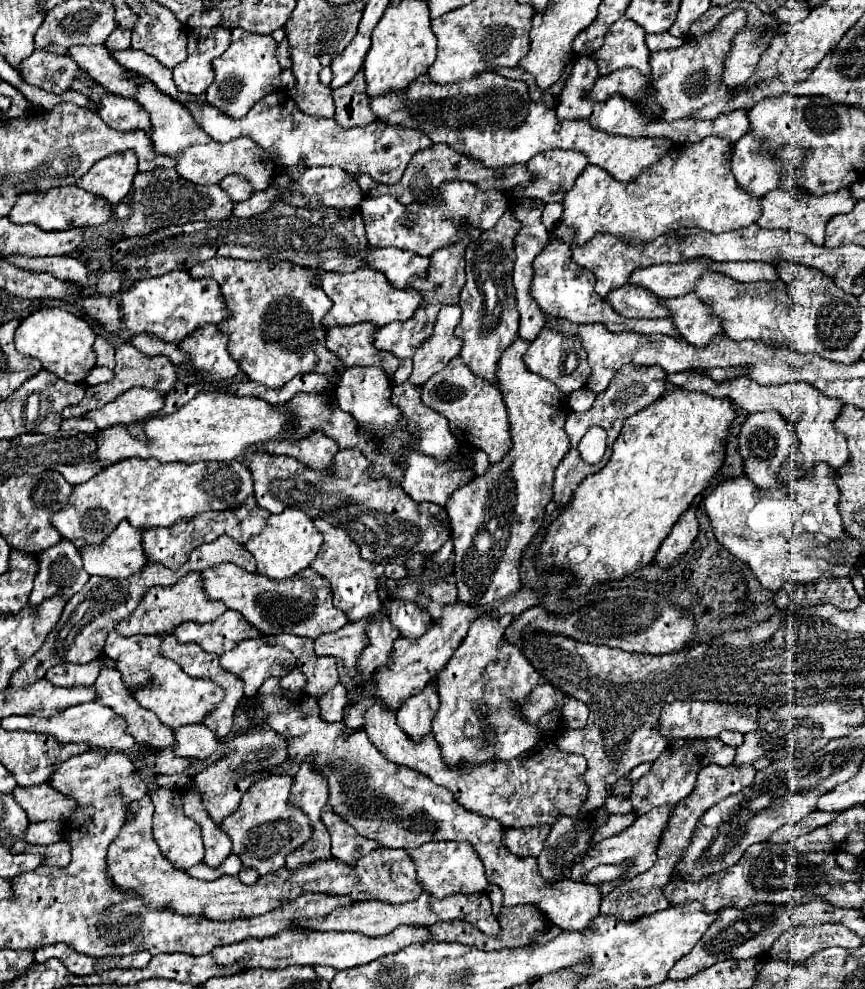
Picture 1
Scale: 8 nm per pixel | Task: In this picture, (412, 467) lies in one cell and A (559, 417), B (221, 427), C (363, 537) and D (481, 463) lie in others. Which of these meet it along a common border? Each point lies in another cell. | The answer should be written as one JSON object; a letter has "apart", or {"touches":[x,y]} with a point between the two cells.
{"A":{"touches":[458,488]},"B":{"touches":[405,469]},"C":{"touches":[420,501]},"D":{"touches":[473,466]}}

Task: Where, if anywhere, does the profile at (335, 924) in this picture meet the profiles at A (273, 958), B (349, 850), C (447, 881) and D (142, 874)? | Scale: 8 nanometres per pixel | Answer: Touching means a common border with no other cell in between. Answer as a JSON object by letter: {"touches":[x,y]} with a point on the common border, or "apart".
{"A":{"touches":[365,934]},"B":"apart","C":{"touches":[451,894]},"D":{"touches":[388,902]}}

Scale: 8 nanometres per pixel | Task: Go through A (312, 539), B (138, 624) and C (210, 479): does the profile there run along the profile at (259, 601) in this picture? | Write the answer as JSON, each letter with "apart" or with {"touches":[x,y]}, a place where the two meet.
{"A":{"touches":[283,579]},"B":{"touches":[207,593]},"C":"apart"}

